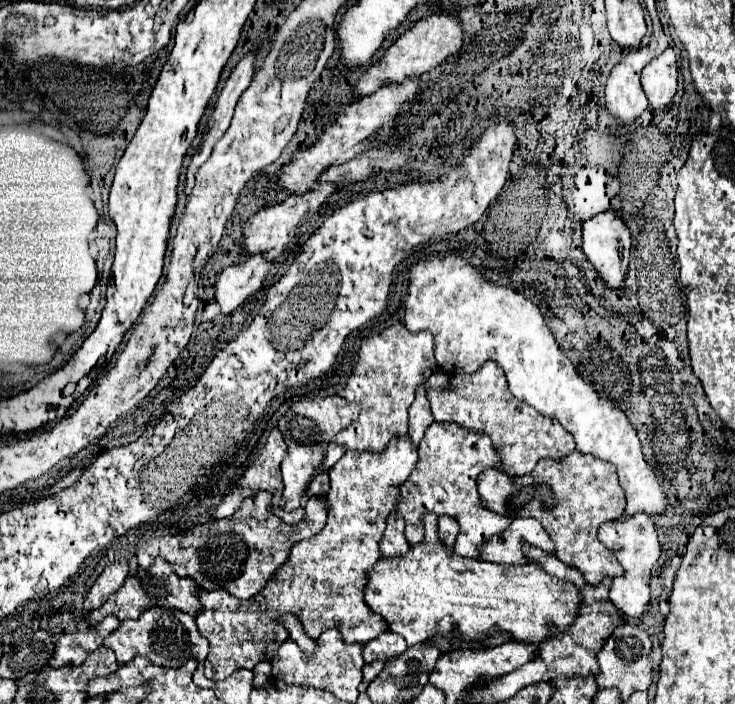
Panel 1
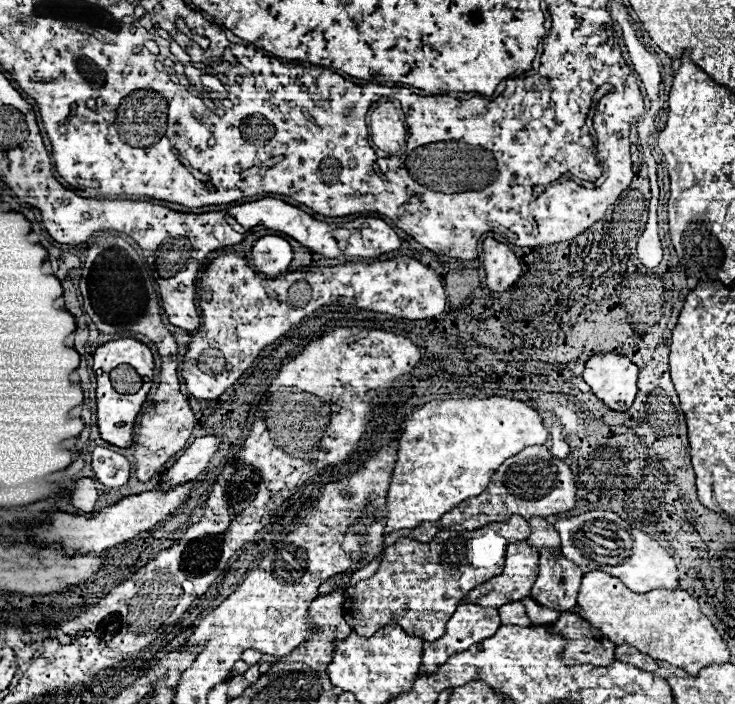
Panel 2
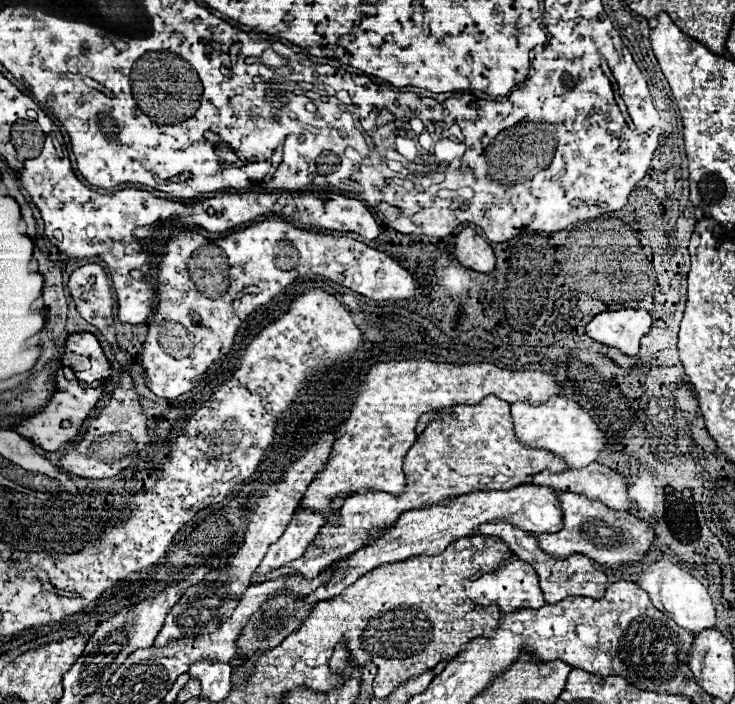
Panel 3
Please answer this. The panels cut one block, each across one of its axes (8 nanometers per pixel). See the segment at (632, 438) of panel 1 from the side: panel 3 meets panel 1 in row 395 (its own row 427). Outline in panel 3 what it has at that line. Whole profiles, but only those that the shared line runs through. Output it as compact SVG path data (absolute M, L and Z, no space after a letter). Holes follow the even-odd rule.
M552 396L540 404L512 402L510 410L516 438L530 448L540 448L560 456L568 464L568 470L578 470L592 464L606 444L606 434L596 426L592 416L574 400L568 400L564 396Z

